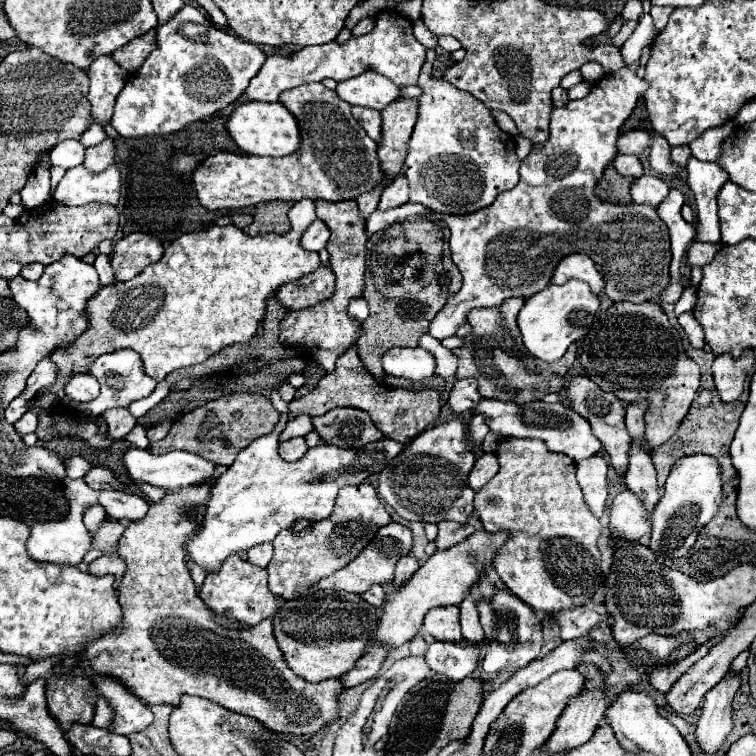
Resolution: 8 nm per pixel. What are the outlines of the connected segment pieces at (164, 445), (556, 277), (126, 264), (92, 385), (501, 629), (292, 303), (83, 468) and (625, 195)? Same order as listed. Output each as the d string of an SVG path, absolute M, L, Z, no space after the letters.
M233 392L183 414L177 422L173 422L169 434L163 440L159 440L155 448L151 448L151 452L165 454L171 450L185 450L195 452L199 456L207 456L207 460L213 460L215 464L231 466L239 450L247 448L253 440L273 432L279 418L281 414L275 410L273 402L263 394Z
M571 254L571 256L565 256L559 266L555 268L555 274L553 274L553 284L565 284L567 280L583 280L591 286L591 290L595 294L601 294L603 292L603 276L597 272L593 260L585 254Z
M133 232L115 244L111 266L115 270L115 280L125 282L135 278L145 266L161 260L165 248L159 238L145 232Z
M89 372L71 376L65 384L65 396L69 396L75 402L89 402L99 396L99 384L97 378Z
M497 588L493 600L477 600L477 610L479 610L481 626L485 630L485 640L489 644L489 650L481 662L481 668L487 674L495 674L499 670L525 668L531 660L539 656L543 644L541 620L519 596L515 596L507 588Z
M329 266L317 268L309 276L301 280L293 280L283 284L275 292L275 300L287 310L303 310L327 300L335 292L335 276L331 274Z
M69 458L67 460L67 478L83 478L87 470L93 466L85 458Z
M609 164L603 172L603 178L595 186L595 196L599 200L611 202L611 204L631 204L631 194L629 194L631 182L633 182L633 178L619 176L617 170Z

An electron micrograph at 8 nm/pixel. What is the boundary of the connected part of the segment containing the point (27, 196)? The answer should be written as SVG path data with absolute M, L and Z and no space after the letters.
M37 166L33 170L33 174L29 176L25 188L21 190L21 198L23 198L25 208L37 208L37 206L45 204L51 198L51 174L49 174L49 168Z

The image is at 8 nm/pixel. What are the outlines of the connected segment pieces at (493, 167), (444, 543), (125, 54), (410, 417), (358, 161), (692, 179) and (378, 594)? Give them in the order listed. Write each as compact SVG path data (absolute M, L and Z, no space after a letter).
M421 72L417 86L421 88L419 116L403 164L411 188L409 200L447 214L475 212L493 204L503 190L511 190L519 182L521 160L515 154L513 136L497 128L485 104L453 88L445 78Z
M469 516L467 524L457 524L457 522L451 522L451 520L441 520L437 524L437 528L439 528L439 534L437 534L437 540L435 540L437 548L451 548L457 542L465 540L467 536L471 536L473 532L481 530L483 524L481 524L479 518Z
M149 32L137 40L133 40L133 44L125 44L125 48L119 48L117 52L113 52L115 62L125 68L127 72L137 72L137 68L141 68L141 64L145 62L145 58L155 50L157 40L155 40L155 32Z
M351 346L339 360L333 372L325 374L319 384L307 392L301 398L295 398L289 402L289 412L293 416L307 414L307 416L323 416L325 412L337 408L337 406L353 406L361 408L371 414L375 426L389 438L407 442L413 436L421 434L427 426L431 426L439 418L439 392L435 390L419 390L419 392L409 392L403 388L389 388L381 382L377 382L365 366L361 364L357 356L357 348Z
M311 82L305 86L297 86L291 90L285 90L279 96L279 102L291 110L291 114L297 118L301 126L301 148L285 158L265 160L251 154L231 154L231 152L219 152L215 156L209 156L197 166L197 172L193 172L193 184L197 178L197 200L207 210L237 210L245 206L255 206L265 200L351 200L359 194L367 192L369 188L375 188L381 184L381 168L377 160L377 142L373 142L365 130L359 126L359 122L351 116L351 106L343 102L335 90L327 90L319 82Z
M689 158L687 184L695 194L697 202L697 240L699 242L721 242L719 220L717 220L717 192L727 182L729 174L715 162L701 162Z
M371 586L371 588L369 588L361 598L363 598L363 600L367 600L371 606L381 608L381 606L383 606L383 602L385 602L385 592L383 592L383 588L381 588L381 586Z

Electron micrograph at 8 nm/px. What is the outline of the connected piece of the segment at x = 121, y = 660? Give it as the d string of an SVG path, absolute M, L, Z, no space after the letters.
M203 484L201 488L179 488L177 492L167 492L165 498L157 504L151 504L147 516L143 520L137 520L137 522L131 522L129 528L125 530L125 534L121 536L119 540L119 546L117 546L117 554L125 560L127 564L127 570L121 578L121 584L119 584L119 604L123 608L123 630L119 634L109 634L109 636L103 636L95 642L91 642L87 648L85 648L85 656L89 660L89 664L93 666L95 672L99 674L111 674L111 676L117 676L119 680L125 682L125 686L129 686L141 700L145 700L147 704L171 704L171 706L177 706L181 702L181 696L185 694L191 694L191 696L201 696L201 698L207 698L223 708L229 708L233 712L239 712L239 714L245 714L245 716L251 716L259 722L263 722L269 730L273 732L283 732L283 734L317 734L319 730L323 730L325 726L333 724L337 718L339 718L339 694L343 692L341 688L341 682L339 678L331 678L331 680L325 680L325 682L319 682L319 684L311 684L311 682L305 682L301 680L301 676L295 676L295 672L285 664L285 658L283 658L283 652L279 650L277 646L277 640L273 636L273 624L271 620L263 620L261 624L257 626L251 626L251 628L241 628L241 630L231 630L231 628L223 628L219 624L215 624L211 620L213 612L209 612L209 608L205 606L205 602L197 596L197 588L191 580L191 574L189 574L189 568L185 564L185 552L183 552L183 546L181 542L193 534L197 528L195 526L195 520L193 520L193 508L203 508L207 498L209 498L209 490L211 490L211 484Z

